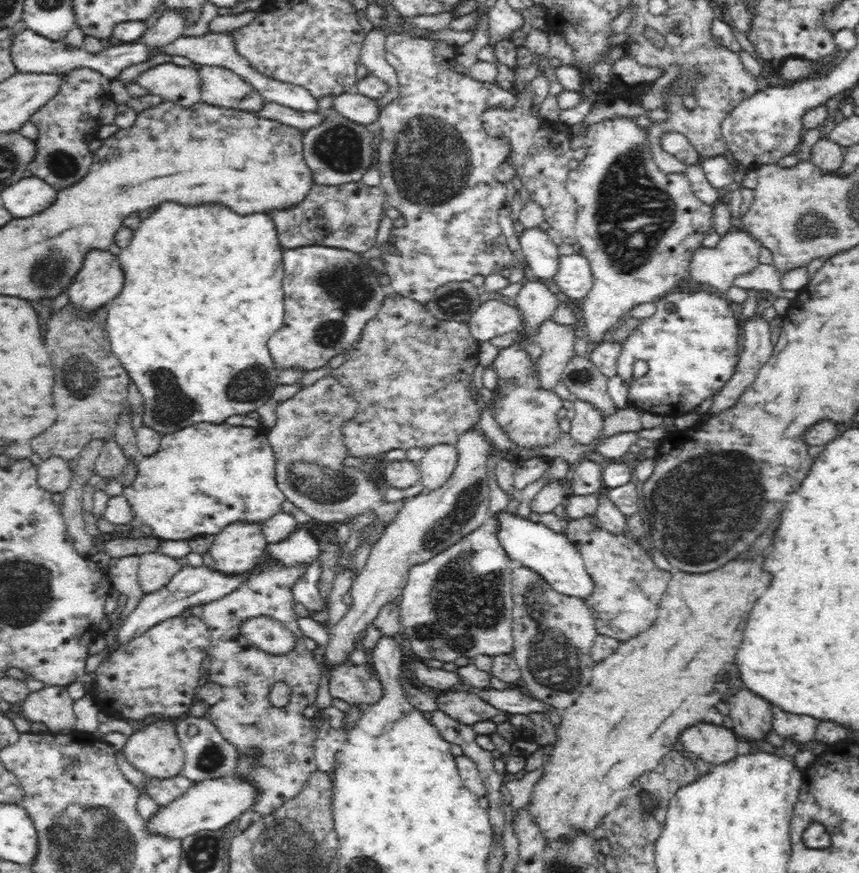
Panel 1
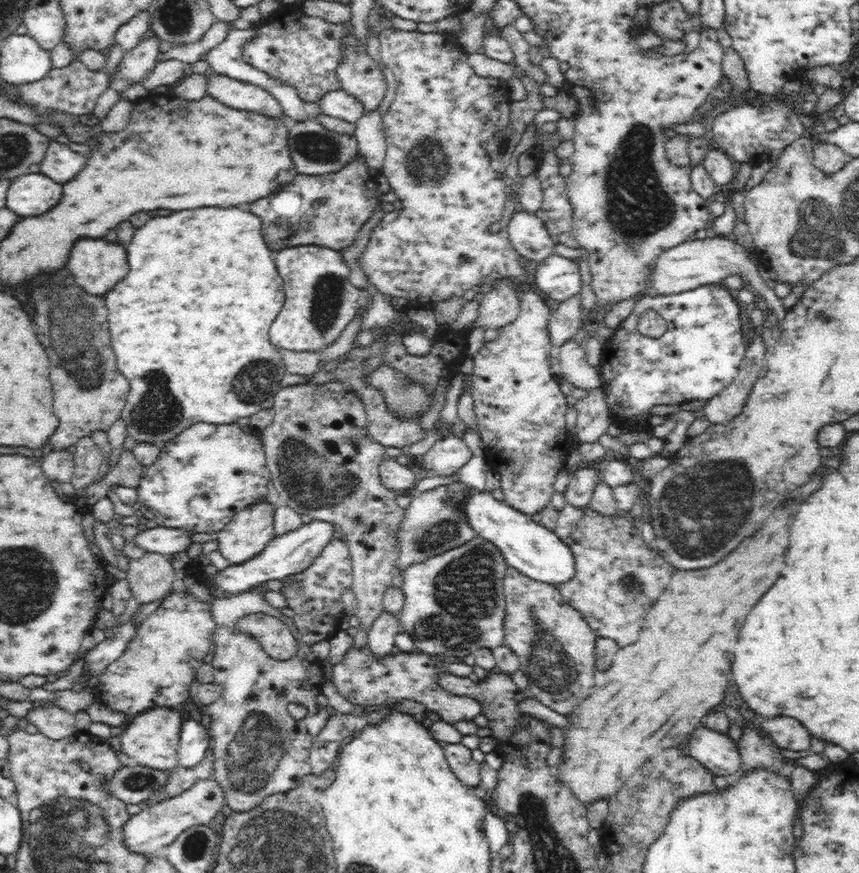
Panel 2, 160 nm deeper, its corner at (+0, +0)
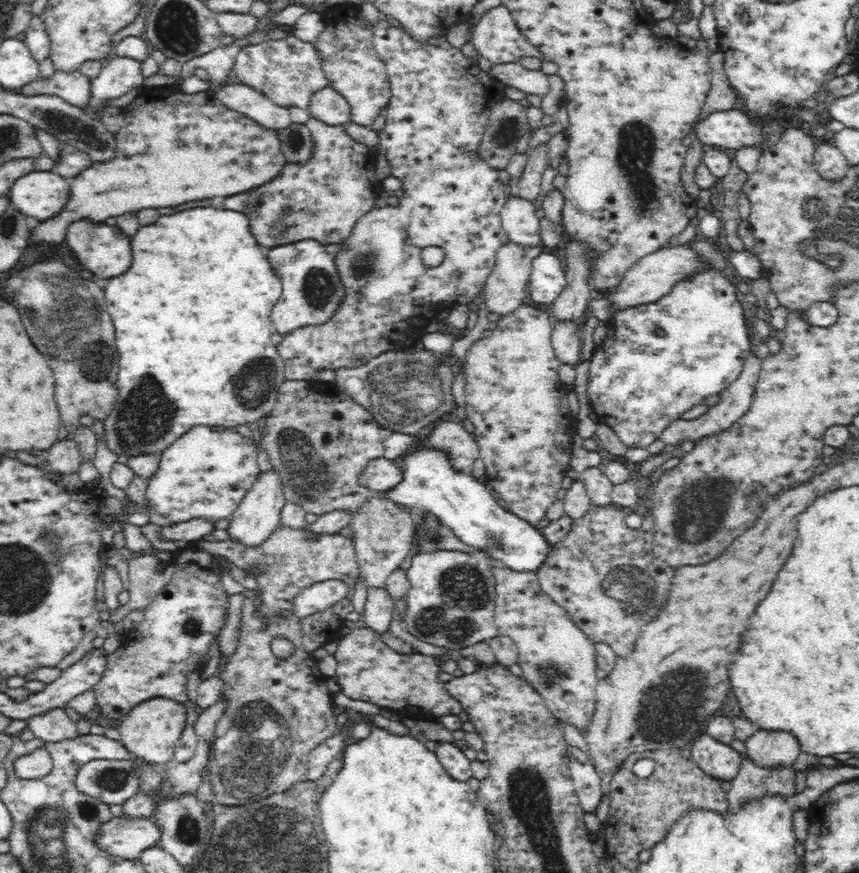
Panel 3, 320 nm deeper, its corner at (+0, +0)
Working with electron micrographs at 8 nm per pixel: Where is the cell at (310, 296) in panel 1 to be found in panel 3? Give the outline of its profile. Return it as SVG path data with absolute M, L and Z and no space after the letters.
M300 240L266 251L276 276L282 280L282 296L274 304L272 322L276 332L284 336L287 332L304 325L319 325L329 318L344 302L346 289L343 288L336 269L335 258L316 240Z

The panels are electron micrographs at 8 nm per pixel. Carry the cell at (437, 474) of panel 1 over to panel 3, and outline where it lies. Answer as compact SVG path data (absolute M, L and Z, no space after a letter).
M455 418L441 419L441 423L436 424L430 431L428 436L428 446L436 447L436 449L442 449L448 453L450 461L452 461L452 467L459 471L470 469L471 466L478 460L479 446L474 440L474 434L469 426Z

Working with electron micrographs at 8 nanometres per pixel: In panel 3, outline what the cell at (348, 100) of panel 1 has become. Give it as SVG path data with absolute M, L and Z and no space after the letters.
M332 87L315 92L309 102L309 113L330 126L344 125L351 121L351 108L347 100Z

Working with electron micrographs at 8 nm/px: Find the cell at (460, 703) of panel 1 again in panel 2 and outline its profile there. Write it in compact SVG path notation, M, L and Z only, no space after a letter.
M350 647L345 657L333 665L331 681L338 692L360 708L379 708L392 706L402 700L415 700L426 706L430 713L438 714L442 721L472 721L482 714L483 707L479 702L468 696L456 697L438 685L438 674L441 667L436 665L434 657L426 653L390 653L376 657L367 647Z

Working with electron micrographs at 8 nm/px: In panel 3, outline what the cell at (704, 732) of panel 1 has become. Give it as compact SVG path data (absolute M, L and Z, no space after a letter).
M704 732L690 745L694 761L704 773L718 781L731 782L741 768L742 755Z

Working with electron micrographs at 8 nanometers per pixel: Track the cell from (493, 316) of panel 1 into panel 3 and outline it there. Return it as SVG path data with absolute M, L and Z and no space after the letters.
M510 241L496 252L496 266L488 276L483 292L488 307L487 310L490 313L504 316L512 314L520 306L523 306L524 299L529 296L527 284L531 274L532 262L534 258L543 254L542 249L539 246L519 246Z

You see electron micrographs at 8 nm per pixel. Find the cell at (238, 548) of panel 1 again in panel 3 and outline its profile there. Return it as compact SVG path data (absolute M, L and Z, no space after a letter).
M274 468L268 472L262 471L252 483L250 490L243 496L231 518L227 528L230 539L234 539L234 541L248 547L261 545L273 533L273 530L280 525L282 508L286 502L282 475Z

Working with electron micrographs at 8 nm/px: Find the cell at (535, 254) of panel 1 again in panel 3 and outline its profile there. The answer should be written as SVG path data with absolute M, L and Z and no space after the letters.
M507 197L501 214L501 223L511 242L519 246L539 246L544 248L540 237L540 219L536 216L538 206L518 197Z

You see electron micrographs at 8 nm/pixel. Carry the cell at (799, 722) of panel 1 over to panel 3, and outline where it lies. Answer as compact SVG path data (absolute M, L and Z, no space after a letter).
M758 730L745 741L747 756L762 768L791 766L802 752L800 743L784 731Z

